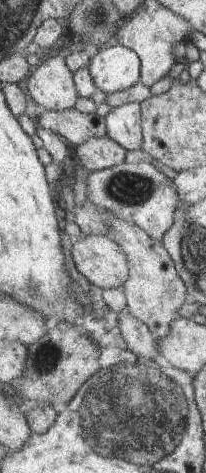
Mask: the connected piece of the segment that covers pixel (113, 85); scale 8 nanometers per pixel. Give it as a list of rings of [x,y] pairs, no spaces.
[[[118,43],[106,46],[91,58],[94,83],[105,94],[130,89],[141,81],[141,59],[136,51]]]

